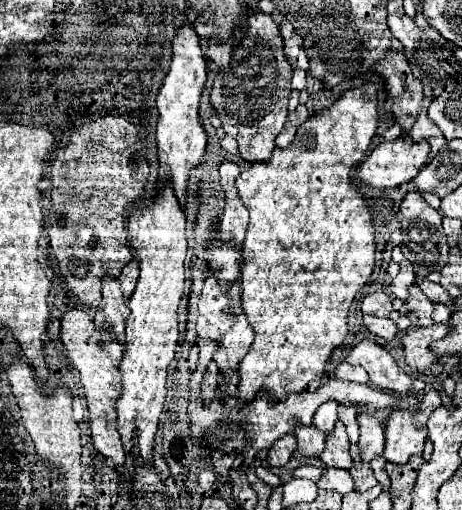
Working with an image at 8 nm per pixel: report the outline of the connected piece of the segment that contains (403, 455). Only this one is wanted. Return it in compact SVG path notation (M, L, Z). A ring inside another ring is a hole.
M437 389L423 395L421 407L415 411L395 409L385 423L385 451L389 463L407 463L411 455L421 455L427 439L427 419L442 405Z

